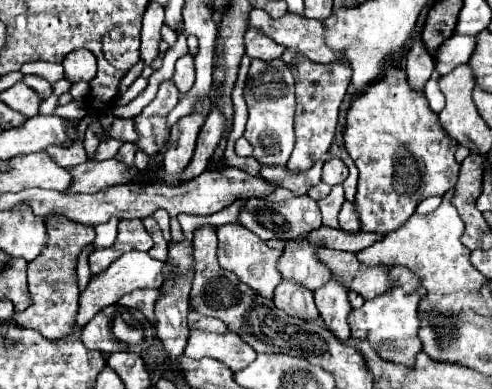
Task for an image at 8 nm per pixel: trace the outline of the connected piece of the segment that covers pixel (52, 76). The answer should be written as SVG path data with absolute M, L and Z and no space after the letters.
M35 61L35 63L27 63L21 67L23 73L31 73L31 75L39 75L43 79L47 79L49 83L55 83L59 79L65 77L63 73L63 65L53 65L53 63L45 63L45 61Z

